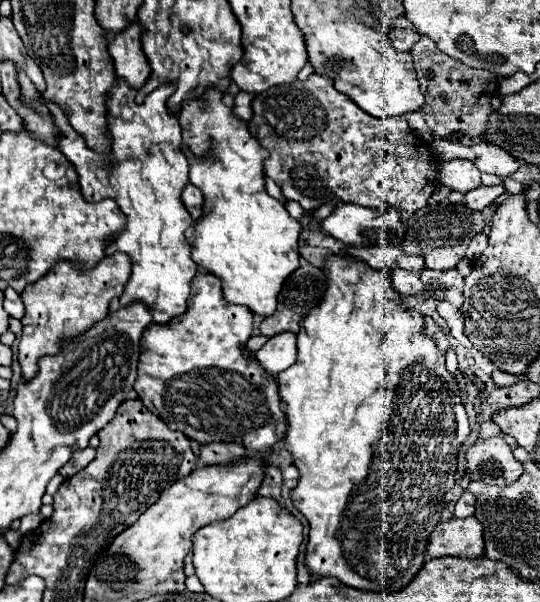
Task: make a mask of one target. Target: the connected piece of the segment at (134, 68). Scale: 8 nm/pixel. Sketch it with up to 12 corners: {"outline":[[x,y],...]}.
{"outline":[[135,22],[109,42],[115,76],[139,90],[151,66]]}

